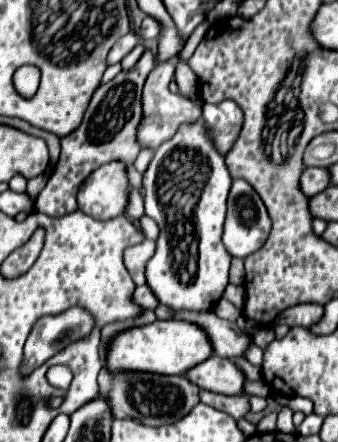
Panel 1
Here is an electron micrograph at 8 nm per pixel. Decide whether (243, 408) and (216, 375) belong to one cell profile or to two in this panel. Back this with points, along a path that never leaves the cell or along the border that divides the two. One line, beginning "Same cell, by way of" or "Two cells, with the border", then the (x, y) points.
Two cells, with the border (201, 391), (207, 390), (210, 392), (217, 392), (218, 394), (227, 394), (230, 396), (240, 395), (243, 393)

